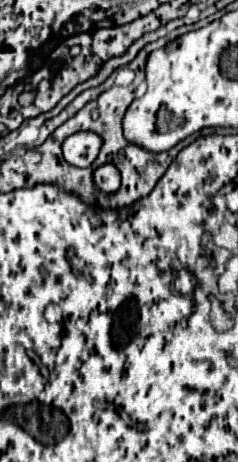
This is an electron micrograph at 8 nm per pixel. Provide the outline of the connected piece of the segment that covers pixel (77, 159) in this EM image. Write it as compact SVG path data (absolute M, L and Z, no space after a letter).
M77 132L61 144L63 158L71 166L89 168L99 154L99 144L101 144L101 140L93 132Z

